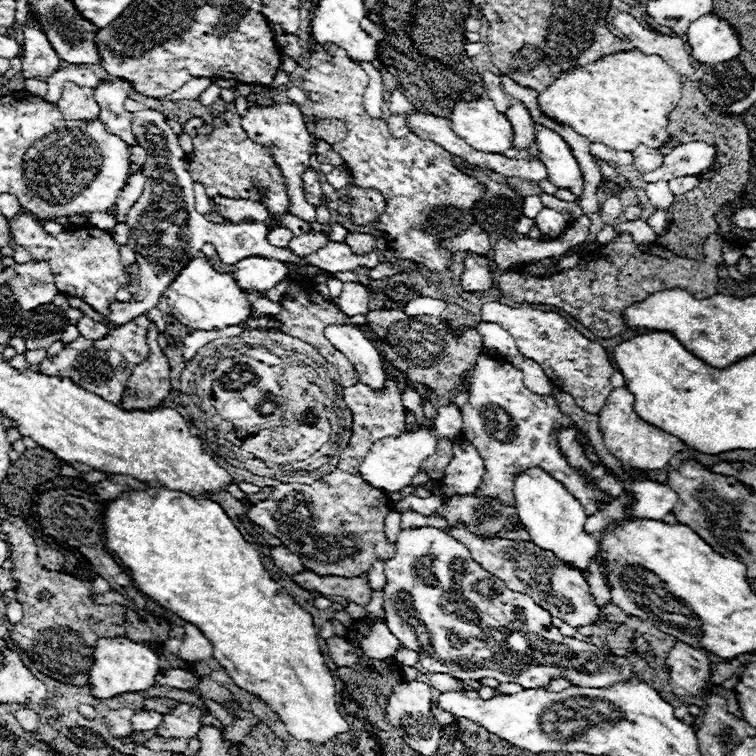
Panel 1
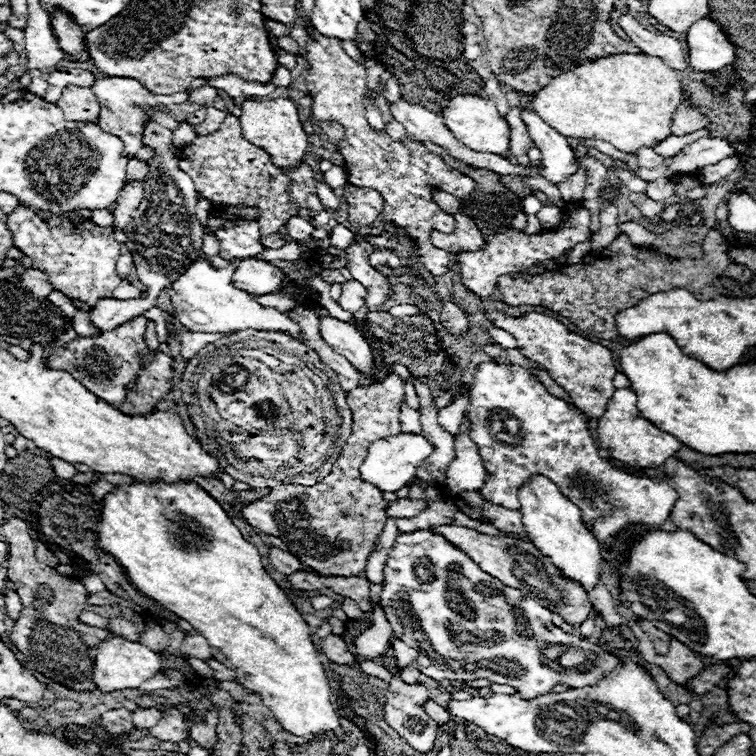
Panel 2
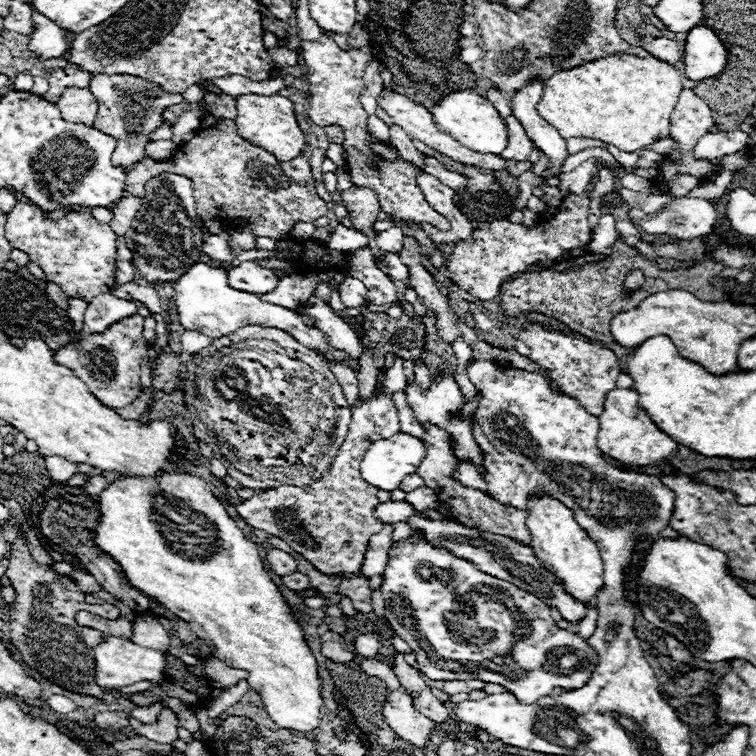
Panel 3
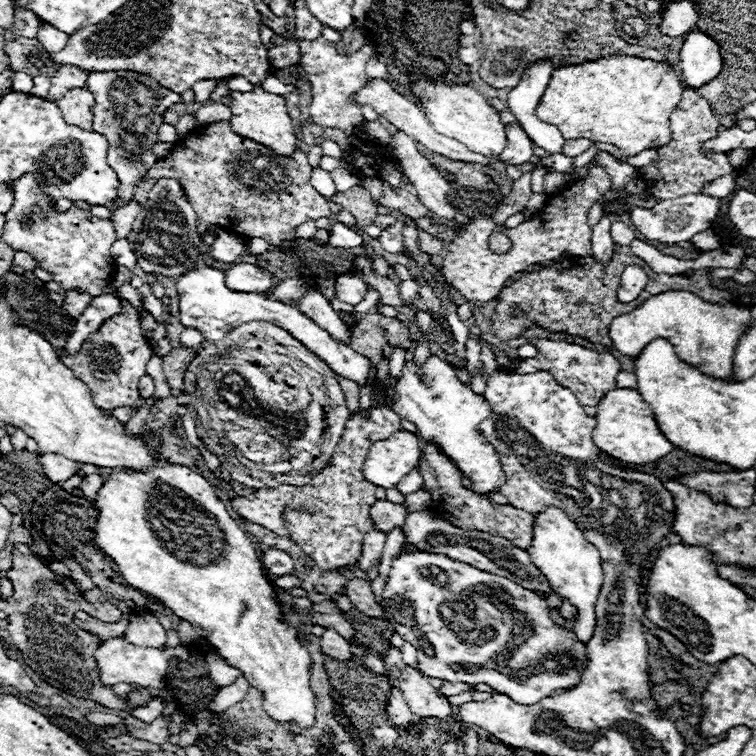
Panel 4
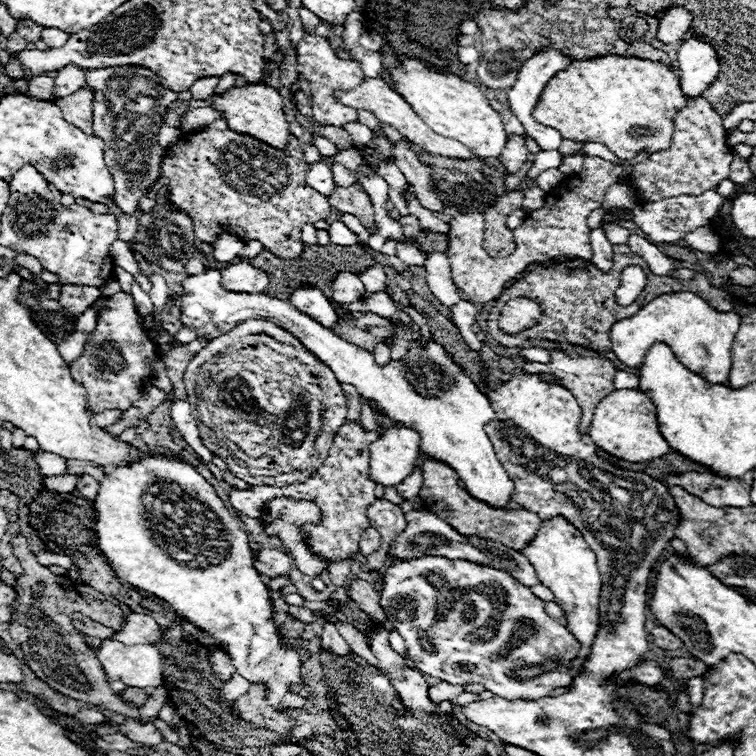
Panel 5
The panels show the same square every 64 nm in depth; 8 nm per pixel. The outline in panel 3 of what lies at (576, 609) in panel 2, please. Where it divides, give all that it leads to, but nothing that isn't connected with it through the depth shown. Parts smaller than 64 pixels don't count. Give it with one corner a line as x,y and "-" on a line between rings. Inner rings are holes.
414,514
412,518
408,518
408,524
412,528
412,534
422,534
426,542
432,542
438,548
446,548
450,554
472,562
478,570
484,570
486,574
492,574
496,578
504,578
504,580
520,586
522,590
536,594
548,606
556,606
564,620
578,622
580,618
584,618
586,606
576,602
570,594
564,592
564,588
560,584
554,582
552,574
548,574
540,566
540,562
536,560
530,546
520,546
518,542
514,542
508,536
498,536
498,534
482,532
476,528
464,528
464,526
450,522
450,520
428,520
428,518
422,518
420,514

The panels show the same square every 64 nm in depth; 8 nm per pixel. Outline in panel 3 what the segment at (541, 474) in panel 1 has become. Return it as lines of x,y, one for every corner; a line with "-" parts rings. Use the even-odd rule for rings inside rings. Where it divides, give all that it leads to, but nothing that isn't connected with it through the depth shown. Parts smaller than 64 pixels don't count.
534,498
534,508
530,508
530,548
542,566
554,574
558,582
564,584
564,590
574,596
578,602
590,606
590,598
602,588
602,558
596,548
596,542
588,538
588,532
578,526
572,510
566,510
554,498

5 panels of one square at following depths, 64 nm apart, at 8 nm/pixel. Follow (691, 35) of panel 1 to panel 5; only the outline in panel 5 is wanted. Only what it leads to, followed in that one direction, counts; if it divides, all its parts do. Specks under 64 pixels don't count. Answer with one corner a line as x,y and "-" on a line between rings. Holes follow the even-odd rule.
700,38
686,40
678,50
678,76
684,96
698,98
718,76
718,56

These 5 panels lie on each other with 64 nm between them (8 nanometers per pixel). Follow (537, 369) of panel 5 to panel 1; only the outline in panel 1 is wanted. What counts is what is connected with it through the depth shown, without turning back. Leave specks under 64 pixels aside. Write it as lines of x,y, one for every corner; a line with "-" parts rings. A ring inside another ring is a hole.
488,302
482,306
480,316
484,322
494,322
504,330
508,330
514,336
520,354
538,362
544,374
558,388
568,392
584,412
600,414
610,392
614,390
610,384
610,376
616,370
608,358
608,352
598,342
592,342
574,328
570,328
570,324
554,312
532,308
510,308
500,302

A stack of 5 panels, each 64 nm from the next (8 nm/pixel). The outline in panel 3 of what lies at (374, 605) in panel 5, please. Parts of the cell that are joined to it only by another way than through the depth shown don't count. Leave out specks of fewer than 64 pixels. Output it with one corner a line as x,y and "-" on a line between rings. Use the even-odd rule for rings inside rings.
350,578
350,580
344,580
340,584
340,594
342,596
348,596
352,602
354,602
354,608
358,612
364,612
364,614
370,614
374,612
372,610
372,600
370,600
370,594
372,594
372,588
368,584
368,578

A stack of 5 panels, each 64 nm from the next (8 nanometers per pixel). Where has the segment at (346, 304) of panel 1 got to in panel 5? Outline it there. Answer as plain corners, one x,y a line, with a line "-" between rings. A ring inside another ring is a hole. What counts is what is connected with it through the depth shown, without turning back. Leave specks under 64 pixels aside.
340,272
332,280
332,300
340,304
350,304
356,298
362,298
362,294
364,294
364,284
352,272

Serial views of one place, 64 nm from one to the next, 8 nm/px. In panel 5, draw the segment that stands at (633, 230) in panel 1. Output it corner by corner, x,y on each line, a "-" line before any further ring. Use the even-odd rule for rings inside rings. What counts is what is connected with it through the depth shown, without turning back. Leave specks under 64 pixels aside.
606,224
604,230
606,230
608,242
612,242
612,244
626,244
626,242
628,242
630,232
628,232
626,228
622,228
622,226
618,226
618,224

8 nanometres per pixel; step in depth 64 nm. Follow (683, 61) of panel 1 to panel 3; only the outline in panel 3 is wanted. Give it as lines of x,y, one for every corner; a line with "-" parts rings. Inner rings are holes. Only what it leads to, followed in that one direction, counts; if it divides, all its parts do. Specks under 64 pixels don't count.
646,36
644,38
644,48
648,52
652,52
656,58
660,58
660,60
672,64
672,66
682,60
682,50
678,48
678,44
674,40
668,40
668,38

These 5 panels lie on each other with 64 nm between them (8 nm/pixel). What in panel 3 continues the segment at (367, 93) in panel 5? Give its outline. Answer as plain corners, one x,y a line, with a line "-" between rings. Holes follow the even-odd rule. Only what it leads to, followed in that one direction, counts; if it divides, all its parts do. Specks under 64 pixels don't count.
382,86
380,98
378,98
378,106
380,106
382,110
386,110
386,114
392,118
392,122
394,122
396,126
404,128
410,138
424,142
426,146
438,150
440,154
444,154
444,156
448,156
448,158
452,158
452,160
456,160
456,162
470,164
470,166
480,166
480,168
486,168
486,170
502,170
502,168
506,168
506,162
504,162
500,156
494,156
494,154
476,154
476,152
464,148
464,146
462,146
460,142
456,142
452,136
440,132
440,130
436,128
434,120
432,120
432,114
430,114
424,106
410,102
406,96
402,96
402,94
398,94
398,92
390,92
390,90
386,90
386,88

